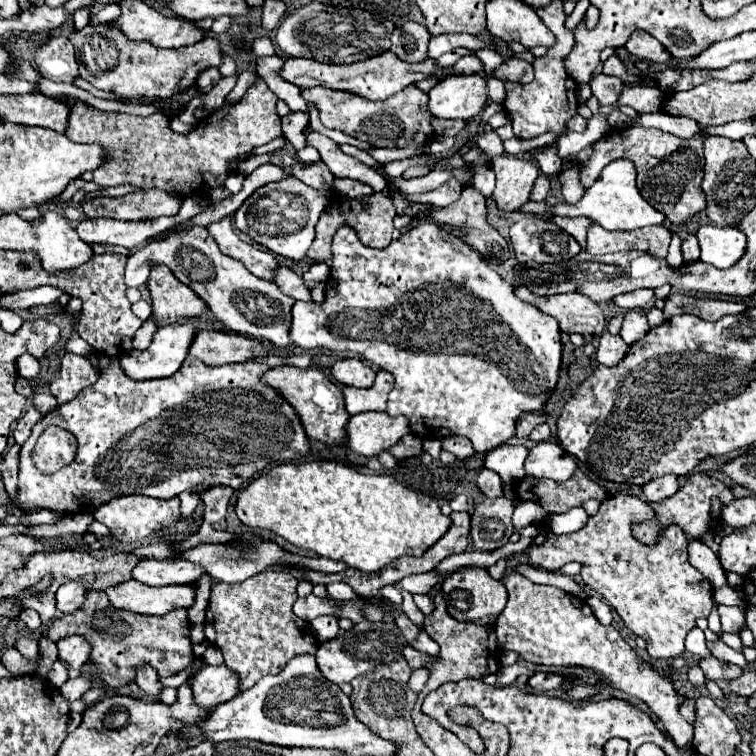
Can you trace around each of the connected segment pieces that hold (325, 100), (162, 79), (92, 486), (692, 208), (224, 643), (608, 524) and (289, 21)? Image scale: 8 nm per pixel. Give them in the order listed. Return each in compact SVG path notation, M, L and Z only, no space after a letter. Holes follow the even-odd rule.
M409 84L399 94L387 98L385 102L371 102L353 92L343 92L343 90L337 92L321 86L301 90L301 96L305 100L315 102L315 106L321 112L321 122L325 128L341 130L369 144L377 144L383 148L407 148L411 144L417 144L417 148L423 148L429 144L431 136L435 138L435 128L431 126L435 118L433 114L429 114L427 106L429 96L427 92L419 90L417 84Z
M99 24L85 26L81 32L73 32L69 40L75 46L81 78L93 84L97 90L113 92L127 98L169 98L171 94L189 88L201 70L221 64L221 48L215 38L203 38L193 46L169 52L159 50L149 42L131 42L121 34L121 30ZM111 44L117 52L111 52Z
M187 356L181 368L169 378L133 382L123 376L117 358L111 360L111 368L101 372L99 380L91 388L85 388L75 400L57 406L33 426L31 436L19 454L17 496L9 498L13 508L49 510L67 516L69 510L95 512L105 502L125 494L143 494L169 500L179 496L183 490L197 492L203 484L205 490L217 484L239 490L253 480L255 474L261 474L267 464L285 464L309 454L309 442L295 410L273 388L259 382L259 376L267 370L265 364L245 362L213 368L193 356ZM49 424L61 426L75 434L77 454L75 460L59 472L43 474L31 462L31 450L39 438L39 432Z
M629 126L621 130L613 130L607 138L595 144L595 154L589 162L581 166L581 182L589 188L597 176L601 174L603 166L617 158L629 158L635 162L637 168L637 188L641 196L659 212L671 220L671 224L681 226L687 224L693 216L705 210L705 194L701 190L703 180L703 140L701 136L693 140L683 140L673 134L655 130L655 128L641 128Z
M265 570L239 584L219 582L213 586L205 636L223 652L225 666L239 676L239 692L249 690L261 676L279 674L291 658L317 652L309 624L293 614L295 586L297 578L285 570Z
M611 496L589 522L573 534L553 534L545 524L525 550L531 566L555 572L567 562L579 562L583 582L621 616L625 626L647 642L653 658L677 658L685 652L685 636L697 618L707 618L713 606L713 586L687 560L687 538L679 526L669 526L657 546L645 546L631 536L631 522L649 518L649 506L637 496Z
M313 2L285 16L283 24L277 28L275 44L293 58L313 58L329 64L353 64L389 50L389 36L393 30L395 24L385 18L367 16L361 12L355 14L329 4Z

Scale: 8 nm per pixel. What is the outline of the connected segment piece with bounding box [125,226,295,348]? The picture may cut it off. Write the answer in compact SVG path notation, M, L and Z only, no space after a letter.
M203 226L177 232L165 240L151 242L139 248L127 258L125 284L133 288L143 288L149 280L149 270L153 264L163 264L171 268L171 272L183 284L187 284L231 332L267 340L279 348L291 344L289 314L295 300L285 296L277 286L273 286L273 282L253 276L239 260L225 256L213 236Z

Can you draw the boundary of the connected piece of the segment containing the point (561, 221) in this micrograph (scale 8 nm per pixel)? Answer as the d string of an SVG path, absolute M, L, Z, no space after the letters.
M553 216L553 222L559 224L561 228L565 228L569 234L573 234L577 238L581 249L586 250L587 226L591 224L587 218L561 218L561 216Z

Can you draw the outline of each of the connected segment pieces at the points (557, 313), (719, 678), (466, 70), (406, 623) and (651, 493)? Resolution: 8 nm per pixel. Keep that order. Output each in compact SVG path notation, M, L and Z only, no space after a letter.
M525 286L515 288L515 296L523 302L533 304L545 314L557 318L563 332L573 334L593 334L599 336L605 330L605 318L601 308L581 294L555 294L555 296L537 296L531 294Z
M713 656L699 660L699 666L705 672L705 676L709 680L715 680L715 682L729 682L729 680L741 676L741 668L739 666L723 662L723 660L717 660Z
M467 54L467 56L459 58L455 62L455 66L449 70L449 74L481 74L481 76L485 76L483 66L475 54Z
M393 614L395 616L395 622L397 622L397 626L399 626L399 630L403 632L403 636L405 636L405 640L411 644L411 642L415 642L417 640L417 636L421 634L421 628L417 626L417 624L413 624L405 614Z
M661 476L661 478L643 486L645 500L649 500L649 502L665 500L665 498L673 496L677 490L679 490L679 482L677 482L675 476Z

